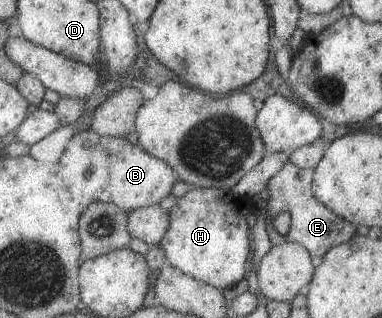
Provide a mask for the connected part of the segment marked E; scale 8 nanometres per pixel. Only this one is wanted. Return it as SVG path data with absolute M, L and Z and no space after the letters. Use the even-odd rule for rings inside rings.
M290 161L276 177L269 181L270 199L266 213L266 231L274 247L286 242L300 242L306 246L306 249L310 250L314 257L324 257L330 249L345 244L356 235L356 225L351 221L346 221L346 218L340 217L337 213L334 213L334 210L318 201L313 190L314 178L315 169L301 168ZM282 211L288 211L292 217L290 230L285 235L279 233L278 229L274 227L274 219Z

